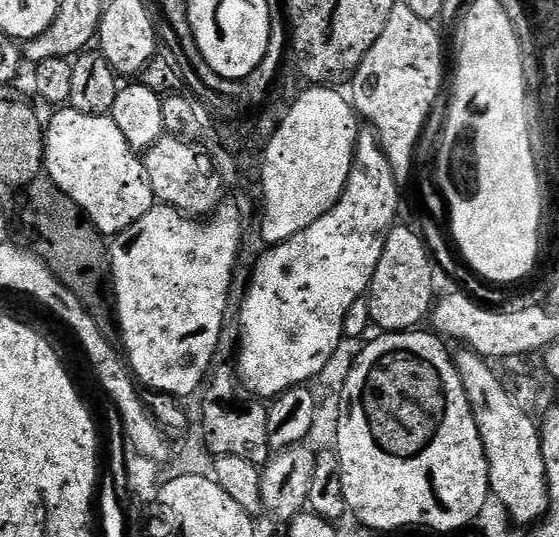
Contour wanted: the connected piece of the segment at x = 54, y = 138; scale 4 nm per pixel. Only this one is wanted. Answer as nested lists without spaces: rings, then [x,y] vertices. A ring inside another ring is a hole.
[[[57,109],[45,127],[45,174],[80,205],[85,216],[106,237],[116,237],[155,206],[142,156],[127,145],[109,115],[84,115]]]

